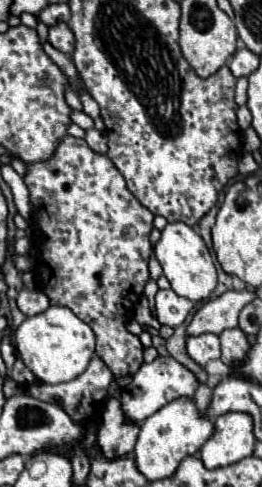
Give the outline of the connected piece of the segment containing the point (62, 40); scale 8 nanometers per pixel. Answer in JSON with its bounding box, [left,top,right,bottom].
[48,22,74,54]

